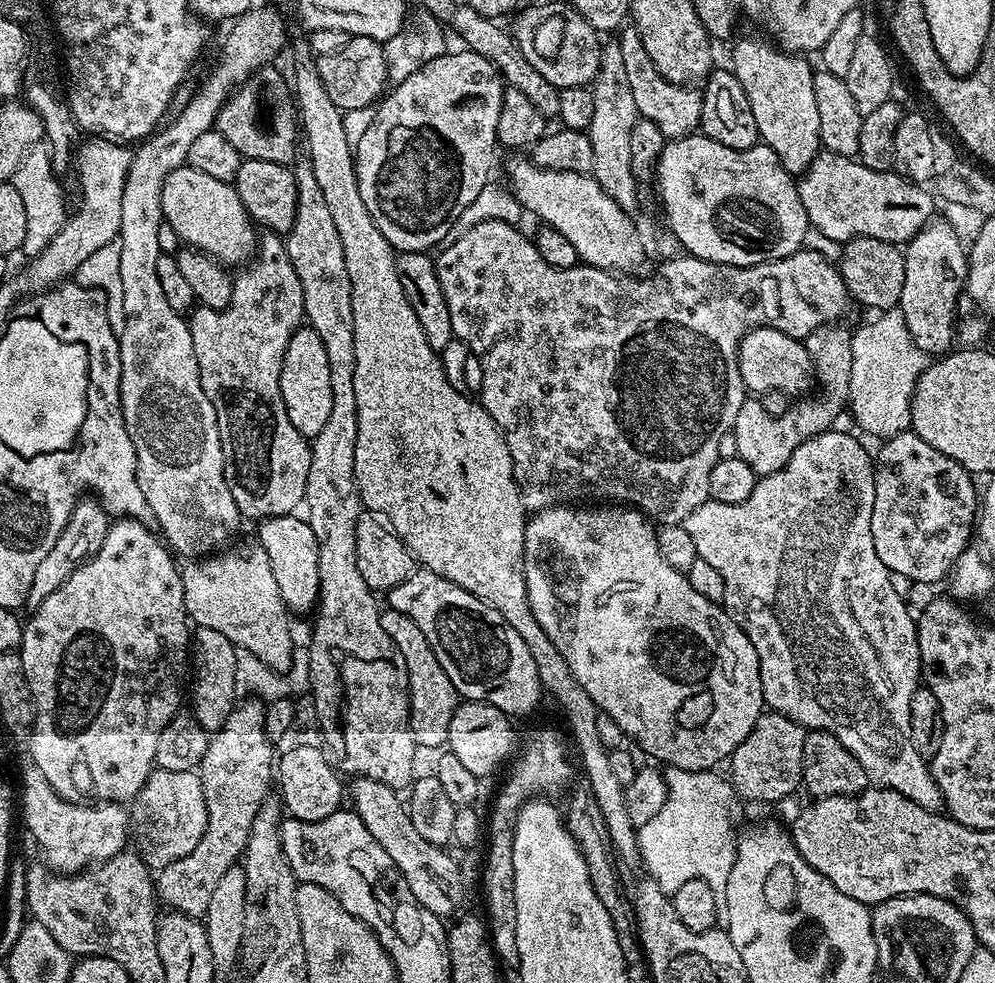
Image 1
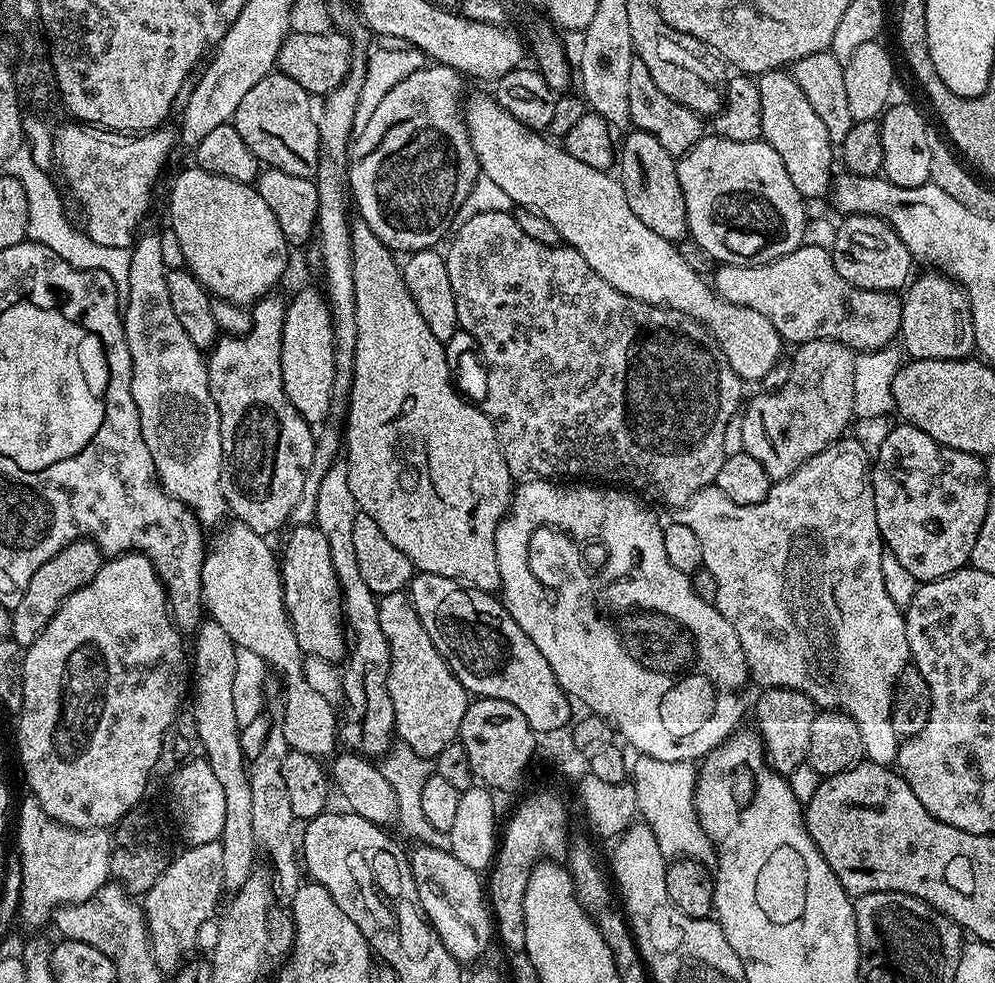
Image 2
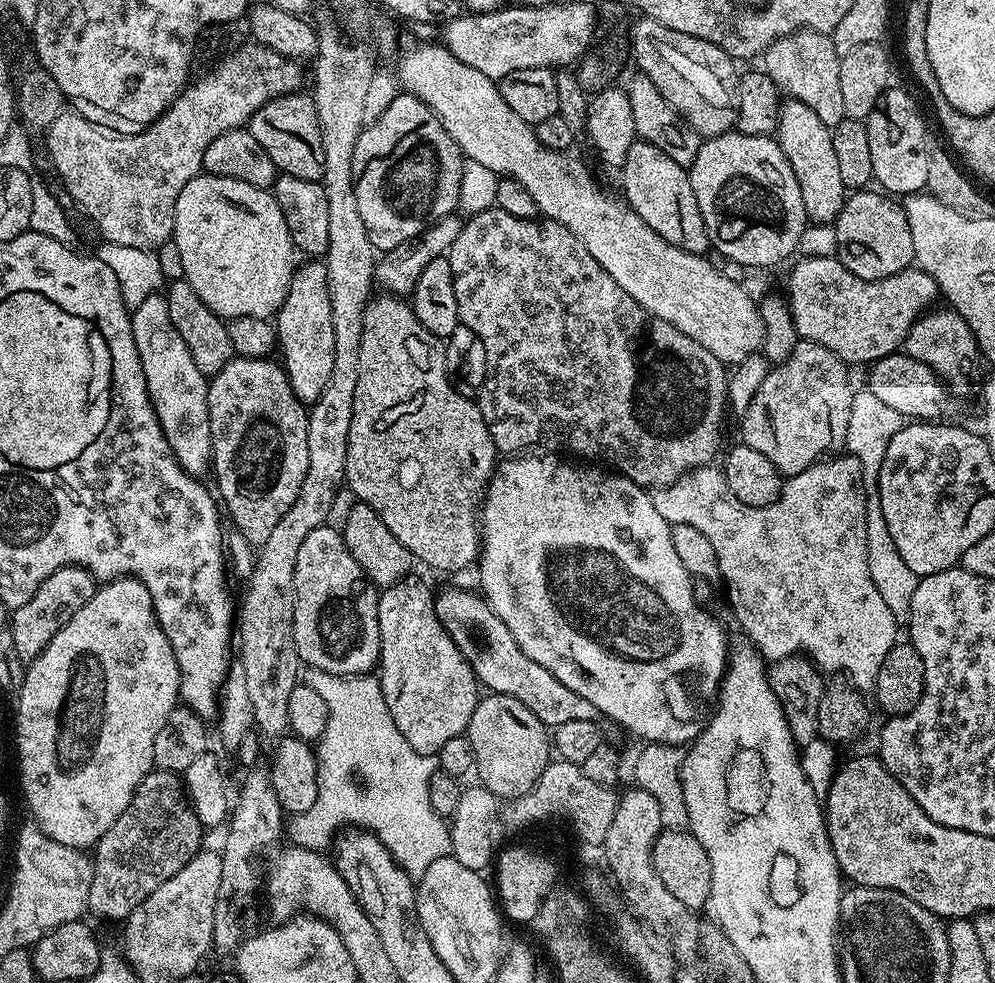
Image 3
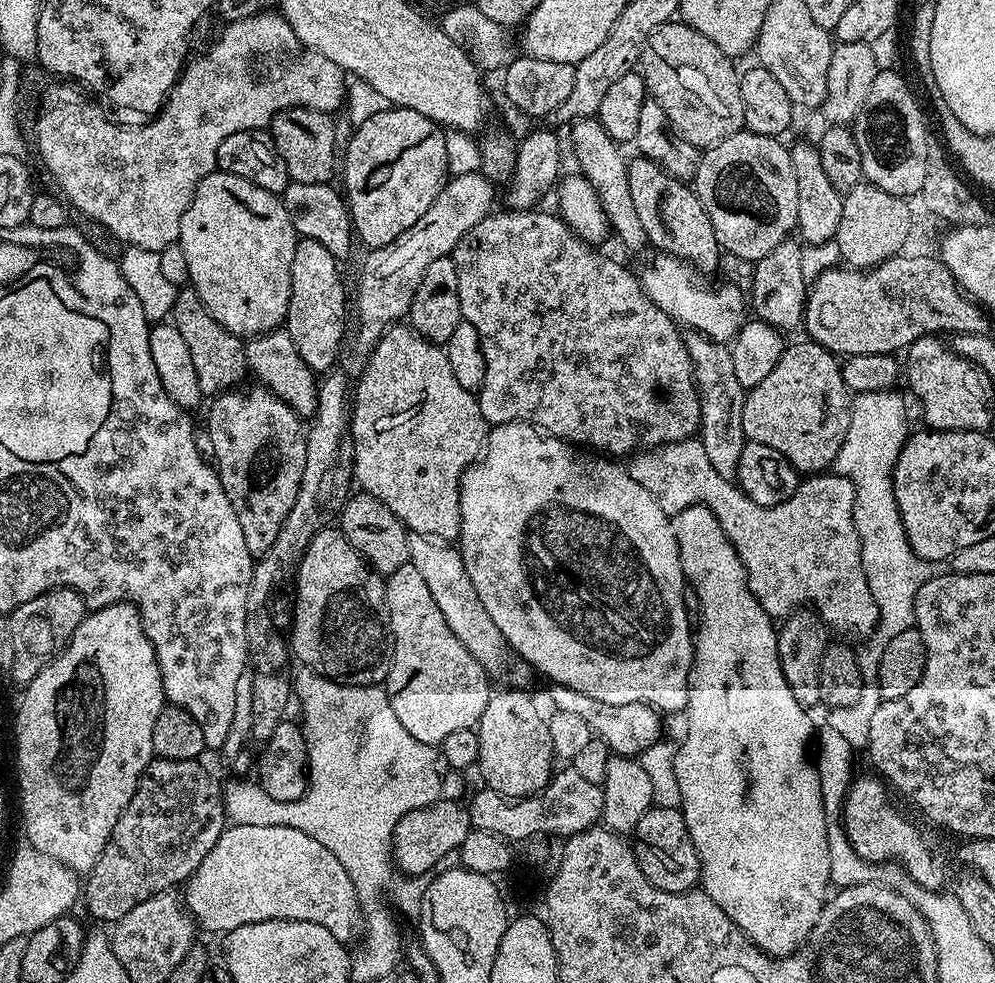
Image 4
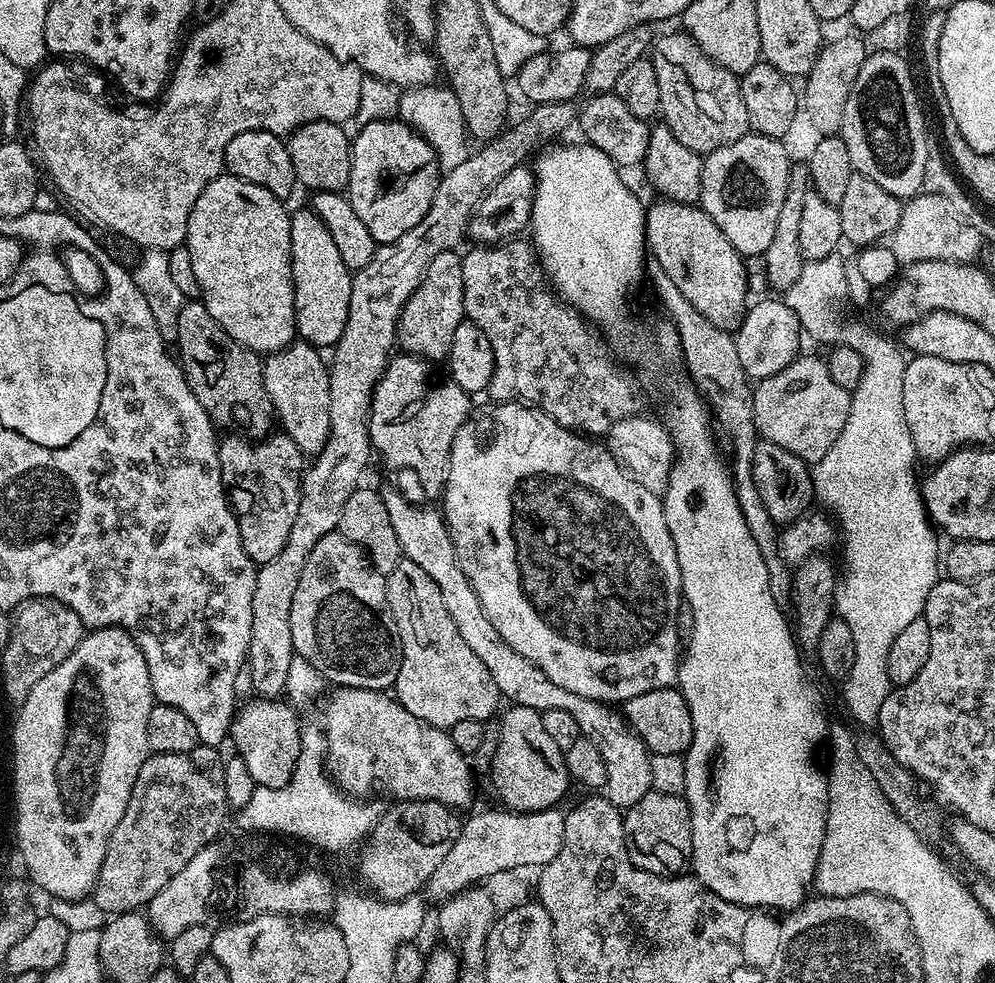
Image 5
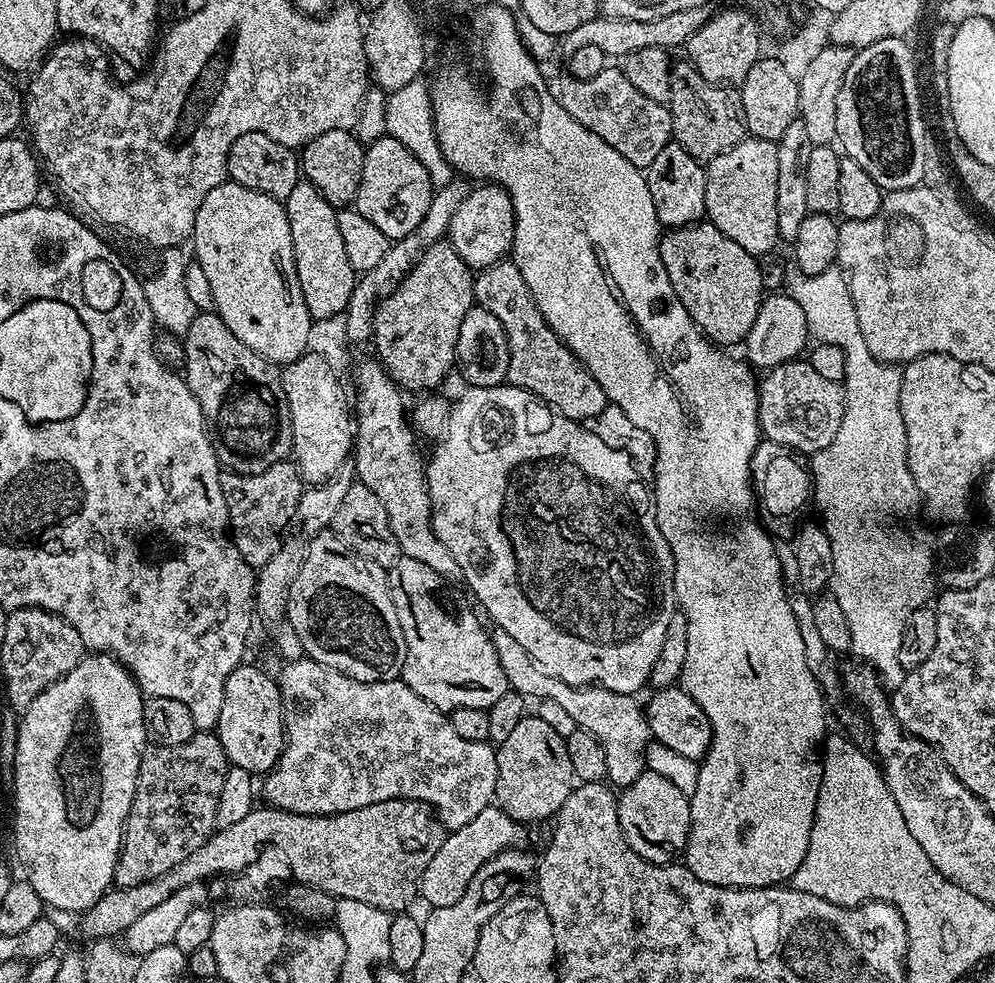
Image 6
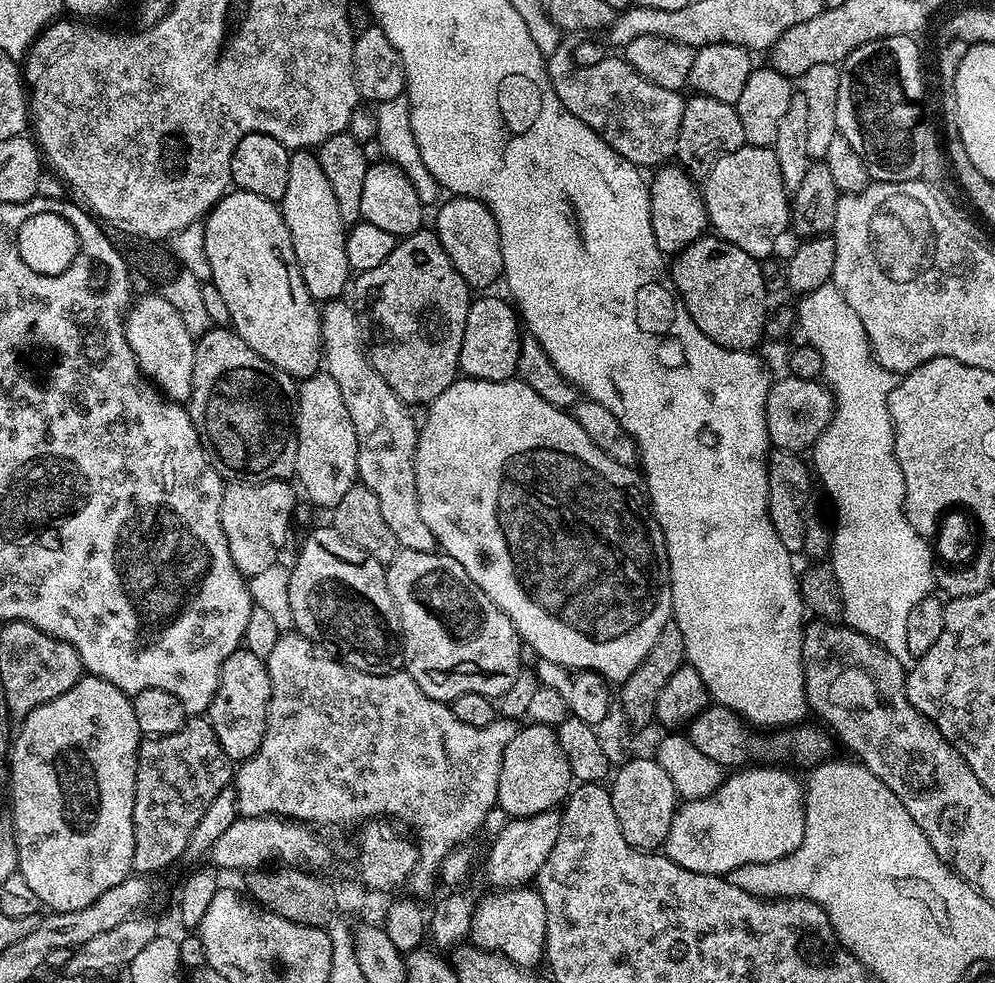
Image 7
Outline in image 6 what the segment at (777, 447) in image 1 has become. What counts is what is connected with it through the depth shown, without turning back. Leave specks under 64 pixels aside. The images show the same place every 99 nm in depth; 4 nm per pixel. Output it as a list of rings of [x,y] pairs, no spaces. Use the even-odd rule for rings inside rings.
[[[804,358],[786,361],[765,376],[768,377],[765,380],[763,377],[758,384],[758,418],[763,439],[778,442],[796,454],[815,454],[830,446],[830,442],[834,442],[834,434],[838,434],[838,426],[842,426],[843,387],[822,378]]]

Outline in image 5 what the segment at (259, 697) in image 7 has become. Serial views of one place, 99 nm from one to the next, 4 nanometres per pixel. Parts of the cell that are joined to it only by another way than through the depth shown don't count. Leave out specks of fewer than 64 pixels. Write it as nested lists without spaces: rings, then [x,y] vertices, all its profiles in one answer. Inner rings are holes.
[[[252,698],[244,703],[239,705],[236,715],[232,717],[230,744],[236,747],[235,755],[246,762],[246,767],[257,786],[286,786],[292,781],[300,753],[302,720],[296,717],[297,709],[280,698]],[[248,702],[249,704],[244,704]]]

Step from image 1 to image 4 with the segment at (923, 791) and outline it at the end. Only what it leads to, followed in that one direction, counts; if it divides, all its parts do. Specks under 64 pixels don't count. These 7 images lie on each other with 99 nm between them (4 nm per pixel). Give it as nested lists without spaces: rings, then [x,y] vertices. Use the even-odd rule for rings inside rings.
[[[699,438],[637,451],[627,461],[626,467],[630,478],[634,478],[634,482],[638,482],[638,486],[642,486],[642,490],[646,490],[650,498],[658,502],[658,506],[662,506],[668,517],[674,518],[682,510],[696,504],[711,510],[714,518],[718,518],[722,530],[726,530],[738,558],[748,571],[748,585],[754,598],[768,616],[788,618],[801,606],[811,606],[824,627],[833,633],[868,637],[875,633],[880,615],[874,594],[870,594],[866,570],[862,566],[862,546],[858,526],[854,522],[856,487],[850,478],[837,474],[809,475],[789,500],[767,508],[755,504],[731,479],[722,477],[714,470]]]

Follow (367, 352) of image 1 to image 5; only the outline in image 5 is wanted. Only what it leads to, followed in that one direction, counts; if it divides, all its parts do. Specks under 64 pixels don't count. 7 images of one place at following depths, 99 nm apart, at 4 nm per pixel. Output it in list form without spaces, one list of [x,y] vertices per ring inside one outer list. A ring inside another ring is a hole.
[[[396,354],[389,359],[372,395],[372,405],[368,411],[368,437],[372,443],[372,451],[377,457],[381,456],[392,468],[409,468],[410,471],[416,472],[425,494],[439,497],[444,490],[452,443],[470,415],[470,396],[447,375],[435,376],[432,368],[433,365],[429,361],[419,356]]]

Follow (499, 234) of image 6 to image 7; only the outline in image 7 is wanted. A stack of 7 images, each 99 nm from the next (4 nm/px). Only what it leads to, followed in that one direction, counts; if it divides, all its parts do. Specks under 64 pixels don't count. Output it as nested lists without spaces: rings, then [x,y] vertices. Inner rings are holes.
[[[452,196],[448,201],[446,200],[435,209],[437,212],[434,231],[436,237],[442,242],[442,250],[450,258],[454,270],[462,274],[469,289],[491,289],[488,287],[495,280],[499,281],[504,271],[502,246],[494,214],[490,214],[490,210],[480,200],[471,200],[465,196]]]

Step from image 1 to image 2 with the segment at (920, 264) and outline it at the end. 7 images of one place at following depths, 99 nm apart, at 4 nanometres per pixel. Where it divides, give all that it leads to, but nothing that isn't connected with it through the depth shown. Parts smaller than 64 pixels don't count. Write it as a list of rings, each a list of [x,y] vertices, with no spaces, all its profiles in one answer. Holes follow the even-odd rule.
[[[924,271],[928,272],[922,273],[920,277],[917,275],[903,293],[899,343],[903,351],[914,360],[967,360],[976,352],[974,322],[968,296],[955,280],[943,272]]]

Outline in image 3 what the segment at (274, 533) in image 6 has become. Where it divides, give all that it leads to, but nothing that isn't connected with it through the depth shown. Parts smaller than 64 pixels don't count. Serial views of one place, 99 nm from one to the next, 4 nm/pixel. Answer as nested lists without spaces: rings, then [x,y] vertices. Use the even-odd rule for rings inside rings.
[[[233,355],[232,360],[226,362],[226,366],[222,366],[222,370],[218,370],[218,374],[209,379],[208,409],[210,410],[210,434],[212,435],[212,462],[210,468],[213,473],[216,471],[217,489],[215,488],[215,491],[218,493],[226,512],[226,507],[228,507],[228,512],[232,515],[231,527],[242,533],[251,545],[259,546],[266,542],[266,538],[270,538],[274,526],[278,526],[282,514],[286,514],[286,510],[290,510],[290,506],[294,506],[294,502],[302,490],[302,482],[306,478],[306,466],[310,462],[310,450],[306,450],[306,426],[308,425],[309,409],[294,394],[294,390],[288,381],[288,375],[284,372],[283,363],[272,358],[248,358],[237,355]]]

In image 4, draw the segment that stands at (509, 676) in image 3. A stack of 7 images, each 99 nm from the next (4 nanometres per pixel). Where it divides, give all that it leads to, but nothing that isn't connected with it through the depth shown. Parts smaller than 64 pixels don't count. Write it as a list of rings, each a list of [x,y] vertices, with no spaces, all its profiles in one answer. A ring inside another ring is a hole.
[[[552,684],[548,696],[552,699],[552,708],[557,712],[566,711],[580,716],[590,726],[595,739],[606,742],[609,753],[629,758],[639,758],[650,746],[662,739],[660,732],[661,713],[645,704],[630,706],[610,706],[610,702],[598,702],[598,698],[590,698],[590,694],[582,694],[582,690],[570,690],[561,684]]]

